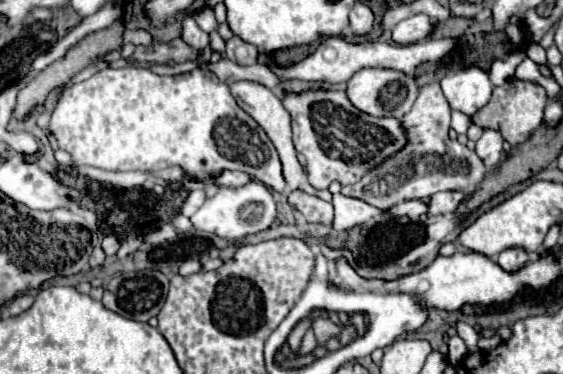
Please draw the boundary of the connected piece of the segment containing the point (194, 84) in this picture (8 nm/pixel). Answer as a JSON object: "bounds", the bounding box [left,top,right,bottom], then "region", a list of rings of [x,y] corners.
{"bounds":[50,65,286,191],"region":[[[132,65],[130,67],[122,67],[122,69],[106,67],[106,69],[98,71],[98,73],[94,73],[92,77],[88,77],[86,81],[74,83],[72,87],[68,87],[62,93],[62,101],[58,101],[58,105],[56,105],[56,109],[52,111],[52,117],[50,117],[50,133],[54,135],[58,147],[64,149],[64,151],[68,151],[72,155],[72,159],[76,161],[76,165],[90,165],[90,167],[98,167],[98,169],[106,169],[106,171],[156,171],[156,169],[166,169],[166,167],[172,167],[172,165],[180,165],[186,171],[188,177],[196,177],[196,179],[216,177],[224,169],[238,169],[238,171],[250,173],[252,179],[266,183],[274,191],[284,191],[284,187],[286,187],[286,179],[282,175],[282,163],[280,163],[278,151],[272,145],[272,141],[268,139],[266,131],[246,111],[242,111],[238,107],[238,103],[232,97],[232,93],[230,93],[230,89],[228,89],[226,83],[222,83],[212,71],[206,71],[206,69],[200,69],[200,67],[194,69],[194,71],[190,71],[190,73],[166,75],[166,77],[154,75],[146,67],[132,67]]]}

